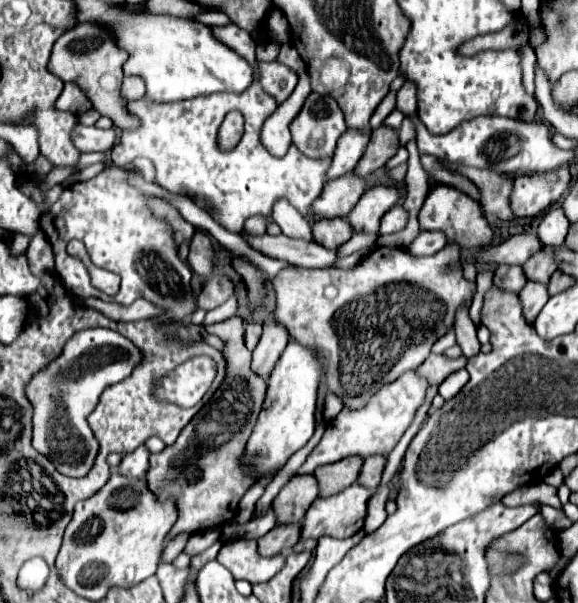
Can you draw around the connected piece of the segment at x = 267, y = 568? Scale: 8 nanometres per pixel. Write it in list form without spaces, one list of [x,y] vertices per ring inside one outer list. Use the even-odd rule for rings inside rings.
[[[244,538],[223,544],[217,561],[234,575],[234,579],[246,579],[252,585],[272,579],[284,567],[284,555],[262,557],[257,541]]]

